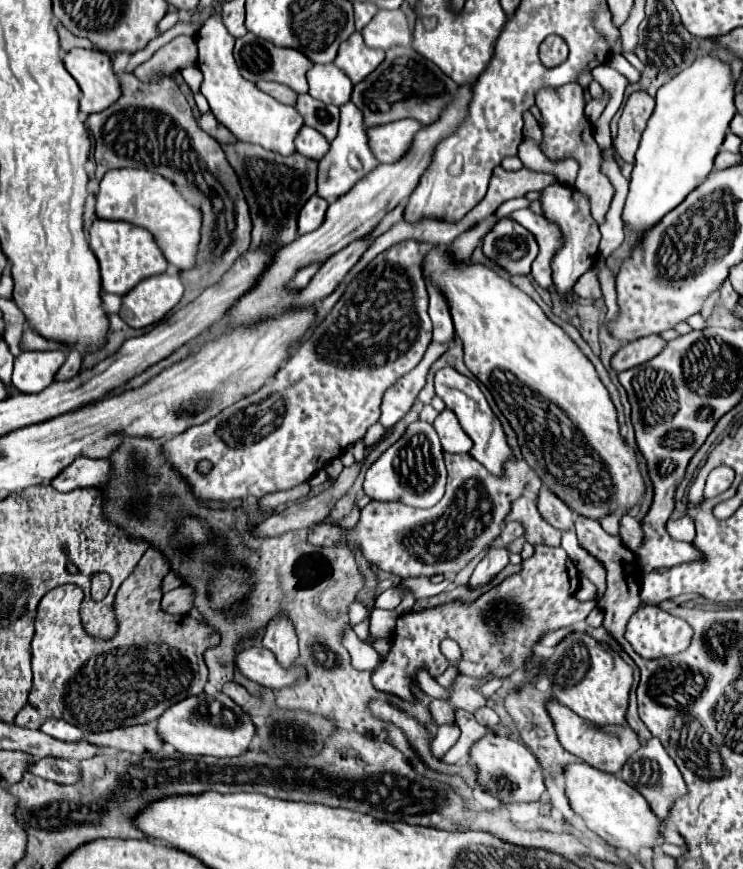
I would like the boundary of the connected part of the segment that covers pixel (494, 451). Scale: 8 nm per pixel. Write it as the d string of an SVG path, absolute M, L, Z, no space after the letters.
M445 367L445 369L437 371L437 375L435 375L435 393L443 399L447 409L451 409L457 415L463 431L471 437L473 447L471 447L469 453L481 465L485 465L491 473L501 475L503 463L507 459L513 459L513 451L507 445L507 437L503 433L503 427L501 427L499 419L495 417L495 413L491 411L491 407L489 407L489 403L487 403L487 399L483 395L483 391L479 389L479 385L473 379L469 379L469 377L461 375L459 371L455 371L453 367Z

